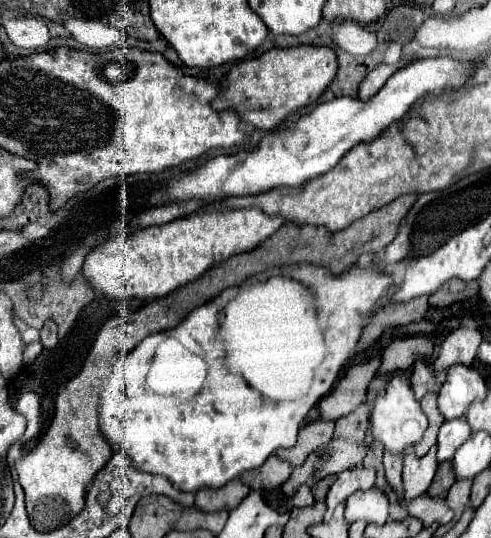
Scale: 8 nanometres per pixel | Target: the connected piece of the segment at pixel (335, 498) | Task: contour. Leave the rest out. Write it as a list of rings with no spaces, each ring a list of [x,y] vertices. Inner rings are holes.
[[[357,465],[357,467],[351,467],[343,473],[339,473],[337,481],[331,485],[329,493],[327,493],[327,513],[325,513],[325,521],[331,519],[333,515],[333,509],[347,501],[349,495],[353,495],[355,491],[367,491],[371,489],[375,483],[375,469],[365,469],[363,465]]]

